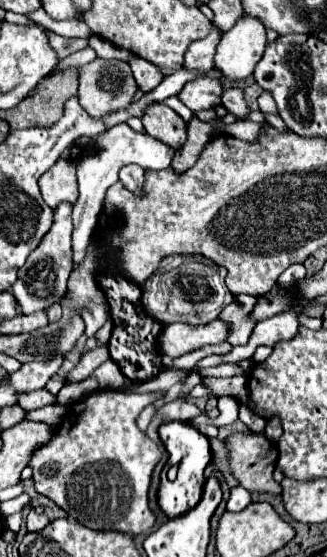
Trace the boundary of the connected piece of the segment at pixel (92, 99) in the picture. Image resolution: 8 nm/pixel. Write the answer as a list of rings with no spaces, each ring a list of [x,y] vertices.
[[[96,59],[84,67],[80,67],[80,85],[78,85],[78,99],[80,105],[86,109],[86,113],[94,119],[104,119],[118,109],[126,109],[134,103],[134,97],[138,93],[138,85],[132,77],[130,65],[116,59]]]

